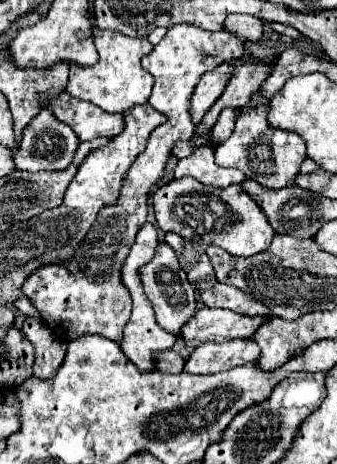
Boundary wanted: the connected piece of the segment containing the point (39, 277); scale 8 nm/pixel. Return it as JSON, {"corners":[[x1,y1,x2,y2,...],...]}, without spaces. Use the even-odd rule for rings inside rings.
{"corners":[[190,23,172,25,162,41,142,59,142,67,154,75,154,87,148,103,166,115,166,123,156,127,148,139,146,149,132,163,128,177,124,179,120,197,114,205,104,207,98,213,96,223,84,237,82,245,70,263,52,267,40,267,24,283,24,295,40,311,42,321,52,327,52,333,60,341,72,341,84,333,98,333,106,339,120,341,122,329,130,319,132,299,120,281,120,267,134,243,138,229,146,221,148,193,162,177,164,165,178,139,192,139,194,125,190,121,190,95,206,71,212,71,220,63,240,59,244,55,244,43,228,31,204,31],[76,269,76,275,70,271]]}

